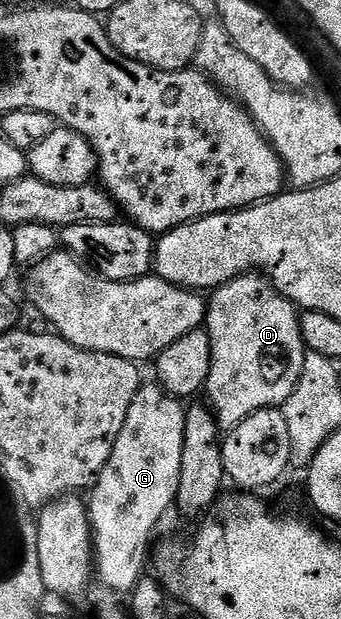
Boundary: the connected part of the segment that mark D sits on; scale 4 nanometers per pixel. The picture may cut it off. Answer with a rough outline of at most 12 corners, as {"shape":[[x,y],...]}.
{"shape":[[264,276],[212,289],[203,396],[222,430],[291,398],[297,305]]}

